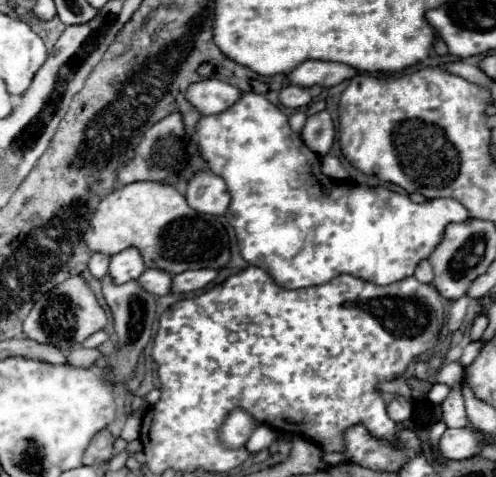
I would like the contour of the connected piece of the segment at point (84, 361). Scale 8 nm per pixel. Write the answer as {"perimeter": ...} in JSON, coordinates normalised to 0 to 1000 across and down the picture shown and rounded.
{"perimeter":[[[161,727],[161,732],[149,732],[149,736],[137,744],[137,765],[181,769],[181,765],[190,765],[202,748],[206,748],[206,740],[198,736],[198,727],[185,727],[185,732]]]}

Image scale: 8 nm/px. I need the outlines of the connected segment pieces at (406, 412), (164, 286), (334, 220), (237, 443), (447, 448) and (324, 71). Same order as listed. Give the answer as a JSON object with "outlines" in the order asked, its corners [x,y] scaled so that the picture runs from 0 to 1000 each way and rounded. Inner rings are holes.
{"outlines":[[[[798,832],[786,849],[782,849],[782,870],[790,883],[798,887],[815,887],[831,874],[831,845],[815,832]]],[[[294,564],[278,589],[306,618],[335,618],[347,602],[347,572],[327,564]]],[[[512,191],[484,195],[484,208],[468,224],[460,224],[456,233],[448,233],[440,241],[407,241],[403,254],[395,258],[395,279],[399,279],[399,308],[403,308],[407,333],[419,342],[423,358],[435,358],[435,367],[444,367],[456,379],[460,400],[468,409],[464,434],[460,434],[452,455],[472,476],[476,501],[484,501],[484,535],[492,539],[492,547],[500,556],[516,556],[516,560],[532,564],[552,585],[552,593],[565,597],[569,606],[609,606],[609,602],[625,602],[625,597],[649,597],[649,593],[661,593],[665,585],[673,585],[677,577],[690,577],[690,572],[726,581],[726,585],[758,593],[758,597],[798,593],[806,585],[819,585],[819,581],[835,577],[835,564],[847,551],[847,543],[863,543],[863,535],[871,530],[871,518],[879,518],[879,509],[887,509],[895,476],[903,468],[944,459],[940,434],[927,430],[915,417],[871,417],[871,421],[859,421],[859,426],[835,426],[835,421],[827,421],[823,409],[786,400],[786,396],[778,396],[770,388],[726,388],[726,384],[718,384],[710,375],[698,375],[698,379],[665,375],[661,367],[649,363],[641,325],[633,317],[625,317],[621,308],[613,308],[613,300],[601,287],[601,279],[585,270],[581,245],[556,220],[548,220],[532,199],[512,195]]],[[[472,857],[444,899],[444,920],[460,937],[488,937],[516,895],[516,883],[496,862]]],[[[952,895],[899,899],[887,916],[883,941],[899,962],[944,962],[968,950],[968,916]]],[[[613,128],[593,149],[585,149],[577,161],[589,178],[605,182],[669,182],[681,178],[694,166],[714,161],[722,149],[694,132],[669,132],[669,128]]]]}

